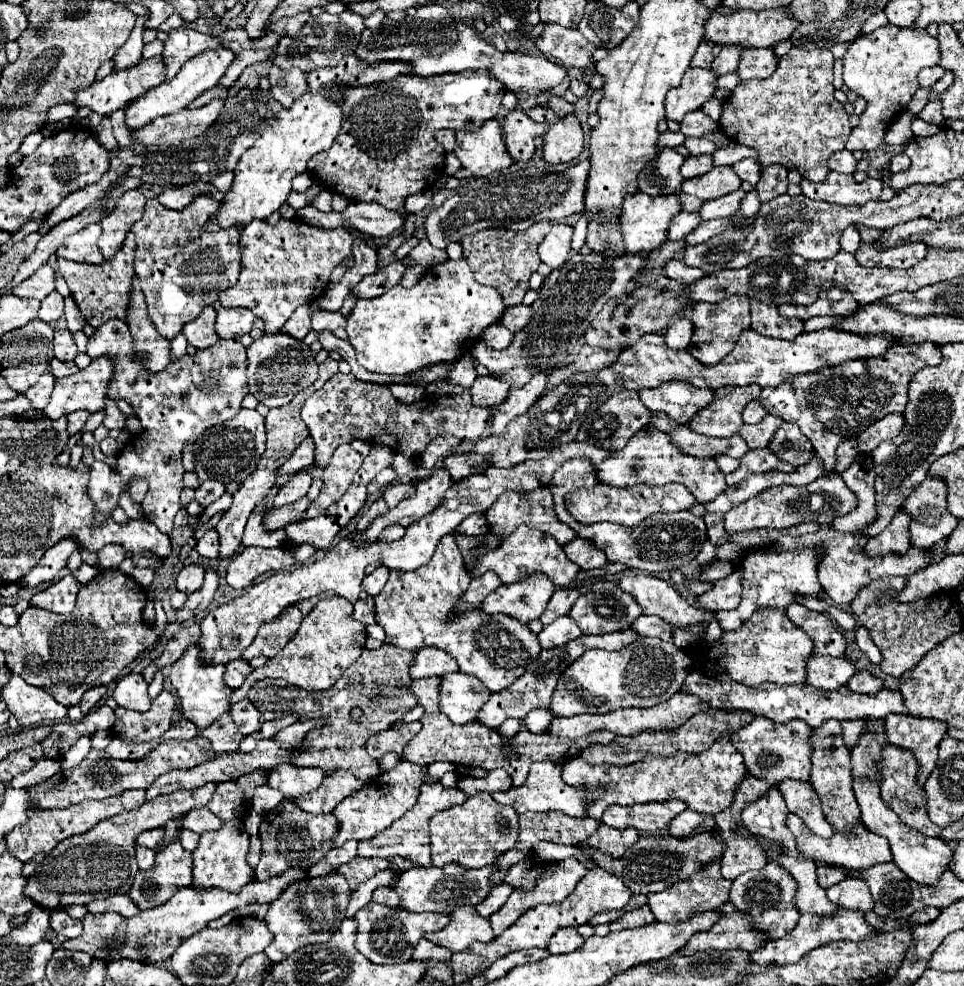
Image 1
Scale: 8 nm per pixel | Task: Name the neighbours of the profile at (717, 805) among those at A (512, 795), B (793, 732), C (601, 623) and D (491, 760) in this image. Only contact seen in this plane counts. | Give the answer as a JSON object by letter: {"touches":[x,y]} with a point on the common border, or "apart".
{"A":{"touches":[584,786]},"B":{"touches":[740,754]},"C":"apart","D":{"touches":[569,758]}}

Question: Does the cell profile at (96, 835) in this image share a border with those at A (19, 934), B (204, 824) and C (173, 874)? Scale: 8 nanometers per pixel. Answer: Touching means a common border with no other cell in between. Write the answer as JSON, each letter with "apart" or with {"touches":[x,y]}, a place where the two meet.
{"A":{"touches":[43,907]},"B":{"touches":[194,808]},"C":{"touches":[132,881]}}

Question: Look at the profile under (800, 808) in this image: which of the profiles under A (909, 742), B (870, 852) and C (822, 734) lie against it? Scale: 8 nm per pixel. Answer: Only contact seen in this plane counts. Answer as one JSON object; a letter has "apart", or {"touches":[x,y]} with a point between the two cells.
{"A":"apart","B":{"touches":[810,828]},"C":{"touches":[821,805]}}

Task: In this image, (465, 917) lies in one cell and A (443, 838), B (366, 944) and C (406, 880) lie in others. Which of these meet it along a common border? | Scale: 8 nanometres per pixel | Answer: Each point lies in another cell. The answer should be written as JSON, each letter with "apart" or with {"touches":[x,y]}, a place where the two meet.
{"A":"apart","B":{"touches":[439,928]},"C":{"touches":[461,906]}}

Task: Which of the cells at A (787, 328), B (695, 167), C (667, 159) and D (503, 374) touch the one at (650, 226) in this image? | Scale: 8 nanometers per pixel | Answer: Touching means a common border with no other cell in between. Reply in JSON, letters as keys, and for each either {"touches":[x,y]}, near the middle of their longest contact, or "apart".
{"A":"apart","B":"apart","C":{"touches":[657,194]},"D":{"touches":[636,253]}}

